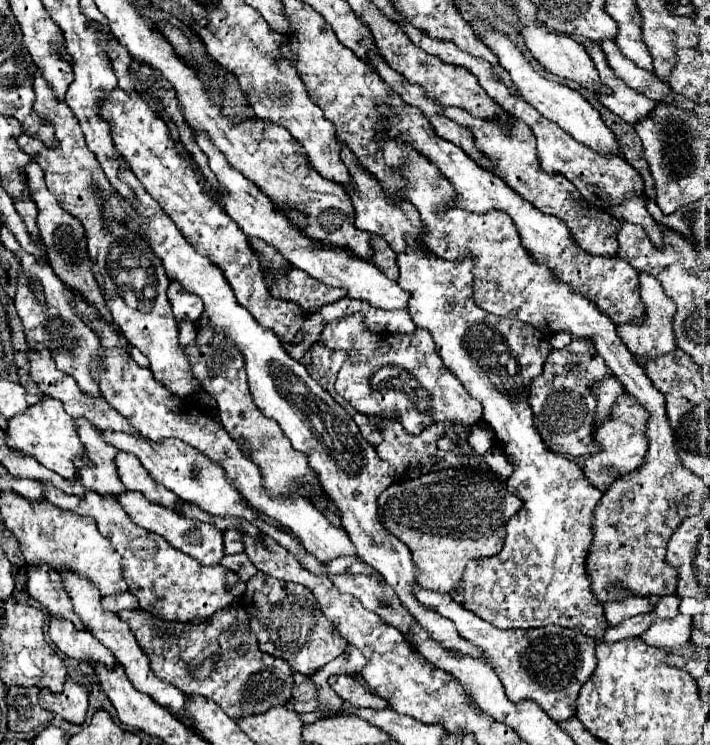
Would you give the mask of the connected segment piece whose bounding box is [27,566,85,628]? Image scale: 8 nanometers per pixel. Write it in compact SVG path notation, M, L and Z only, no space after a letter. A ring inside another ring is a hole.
M27 566L27 590L29 594L41 602L49 614L67 618L75 622L77 628L85 628L79 616L73 610L73 604L69 602L69 596L65 594L61 576L49 568L49 566Z

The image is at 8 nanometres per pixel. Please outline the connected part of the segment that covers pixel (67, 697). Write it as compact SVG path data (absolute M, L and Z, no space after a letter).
M67 680L61 694L43 688L39 692L39 706L59 714L71 724L83 724L87 714L87 690L73 680Z

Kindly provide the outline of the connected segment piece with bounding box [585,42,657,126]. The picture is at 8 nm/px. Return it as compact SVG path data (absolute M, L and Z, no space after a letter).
M587 42L585 44L585 50L589 52L591 60L595 62L595 68L599 70L599 78L601 78L601 84L605 84L609 90L611 90L611 96L607 94L599 94L599 100L613 112L617 114L623 122L635 126L641 118L647 118L657 102L649 100L645 94L637 92L637 90L631 90L629 86L625 86L625 82L621 82L613 70L609 68L607 60L605 60L605 54L601 52L601 48L593 42Z

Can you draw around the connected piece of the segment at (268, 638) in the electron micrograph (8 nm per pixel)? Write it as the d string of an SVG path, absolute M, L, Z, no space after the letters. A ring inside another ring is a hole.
M257 572L247 582L247 590L241 598L241 606L249 614L251 632L259 642L259 650L271 656L283 658L293 672L315 674L321 666L329 664L333 658L341 656L347 642L339 636L337 628L313 600L313 594L299 584L271 578L263 572Z

